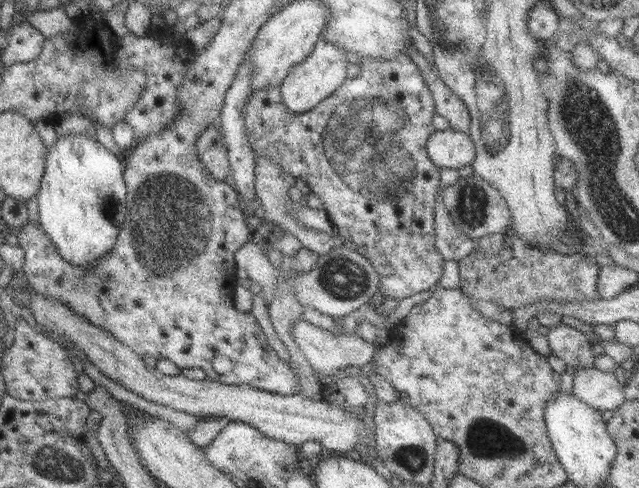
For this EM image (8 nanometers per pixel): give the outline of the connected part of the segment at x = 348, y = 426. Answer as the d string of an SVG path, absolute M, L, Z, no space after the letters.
M32 288L28 296L28 308L37 325L59 335L71 346L78 346L103 375L147 401L185 411L199 419L225 416L230 420L241 420L277 441L293 445L315 441L321 443L324 452L334 454L344 455L357 447L357 441L368 441L363 418L350 414L326 399L312 400L300 393L279 395L255 389L250 385L225 385L207 377L202 380L188 379L182 373L177 376L165 375L156 368L147 366L143 358L127 345L121 344L113 335L90 324L68 305L42 296Z

